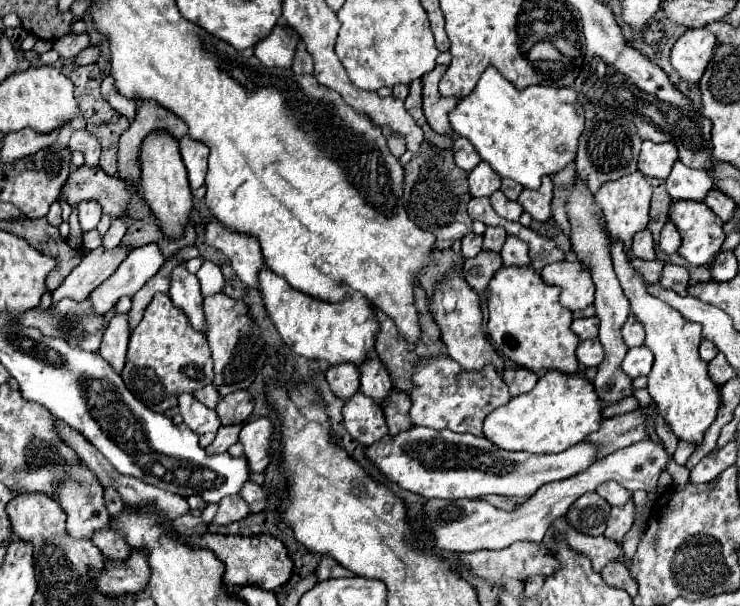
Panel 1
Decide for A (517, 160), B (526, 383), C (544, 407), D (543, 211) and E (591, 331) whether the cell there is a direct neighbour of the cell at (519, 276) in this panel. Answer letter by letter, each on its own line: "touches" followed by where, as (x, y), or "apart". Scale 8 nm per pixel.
A: apart
B: touches (528, 369)
C: touches (563, 371)
D: apart
E: touches (573, 330)

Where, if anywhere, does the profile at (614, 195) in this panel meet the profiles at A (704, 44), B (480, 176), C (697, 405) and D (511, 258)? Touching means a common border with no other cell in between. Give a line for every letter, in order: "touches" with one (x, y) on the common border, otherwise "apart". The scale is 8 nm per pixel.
A: apart
B: apart
C: touches (621, 241)
D: apart

